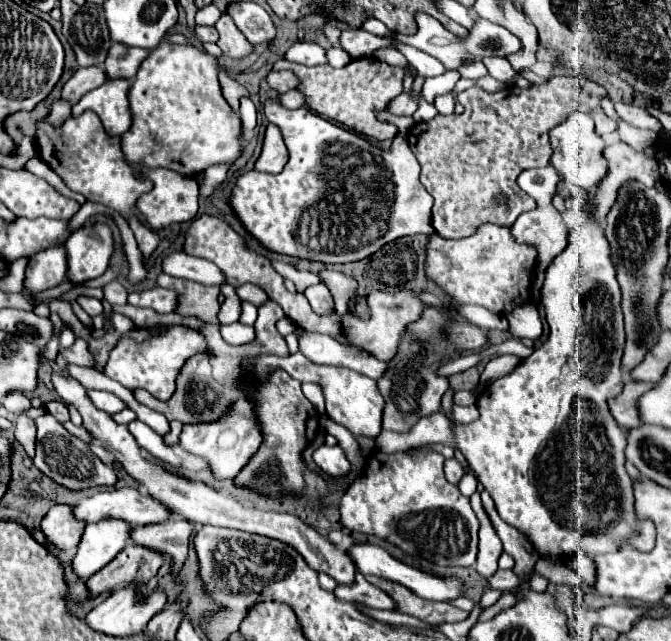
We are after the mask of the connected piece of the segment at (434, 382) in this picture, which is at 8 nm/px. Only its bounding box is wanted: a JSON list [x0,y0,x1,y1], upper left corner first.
[377,307,487,433]

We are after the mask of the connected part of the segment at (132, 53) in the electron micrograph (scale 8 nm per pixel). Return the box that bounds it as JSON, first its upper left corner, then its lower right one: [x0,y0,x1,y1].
[105,43,151,79]

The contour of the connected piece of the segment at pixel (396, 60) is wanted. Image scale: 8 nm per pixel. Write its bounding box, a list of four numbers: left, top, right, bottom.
[373,48,409,68]

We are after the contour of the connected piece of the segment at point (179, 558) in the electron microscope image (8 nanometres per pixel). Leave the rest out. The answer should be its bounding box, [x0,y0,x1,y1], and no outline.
[131,516,195,571]

